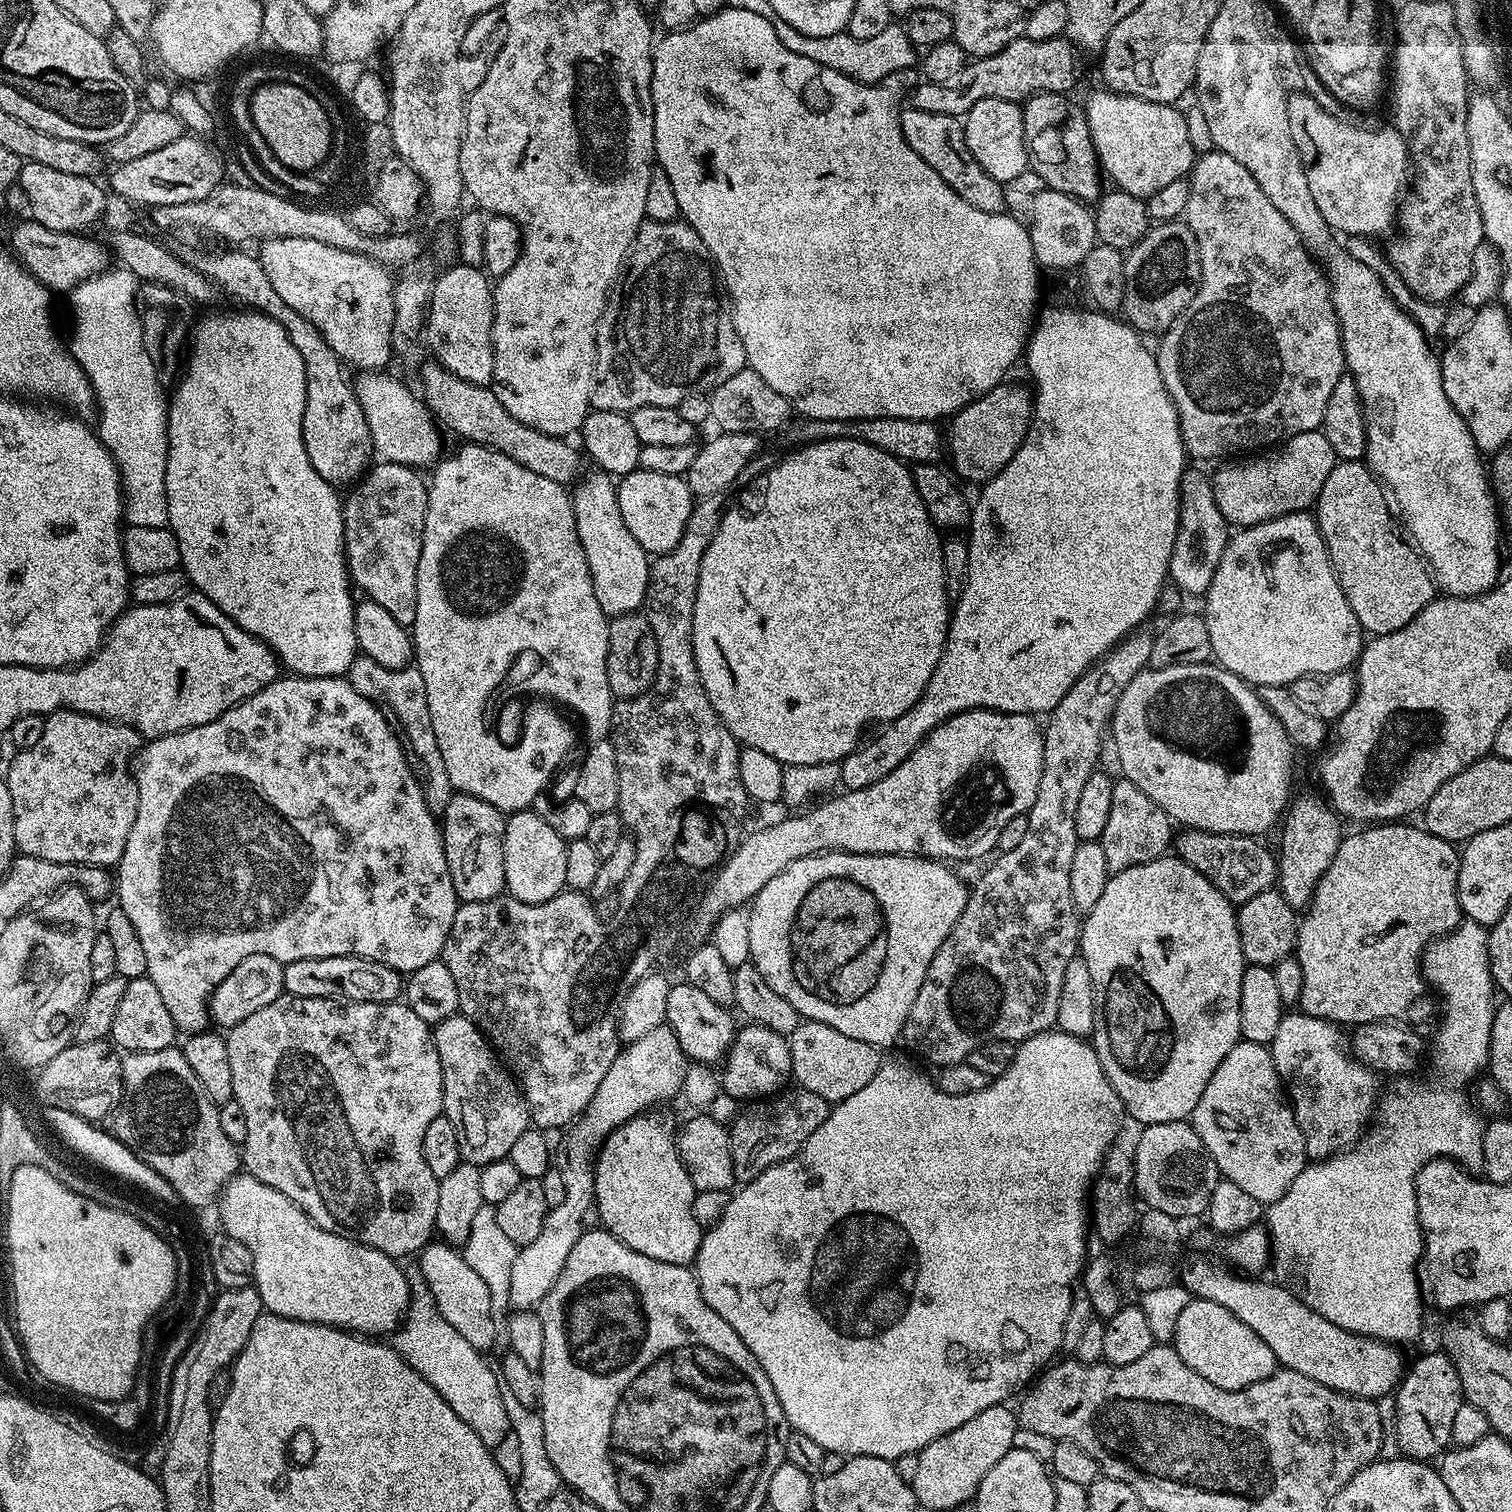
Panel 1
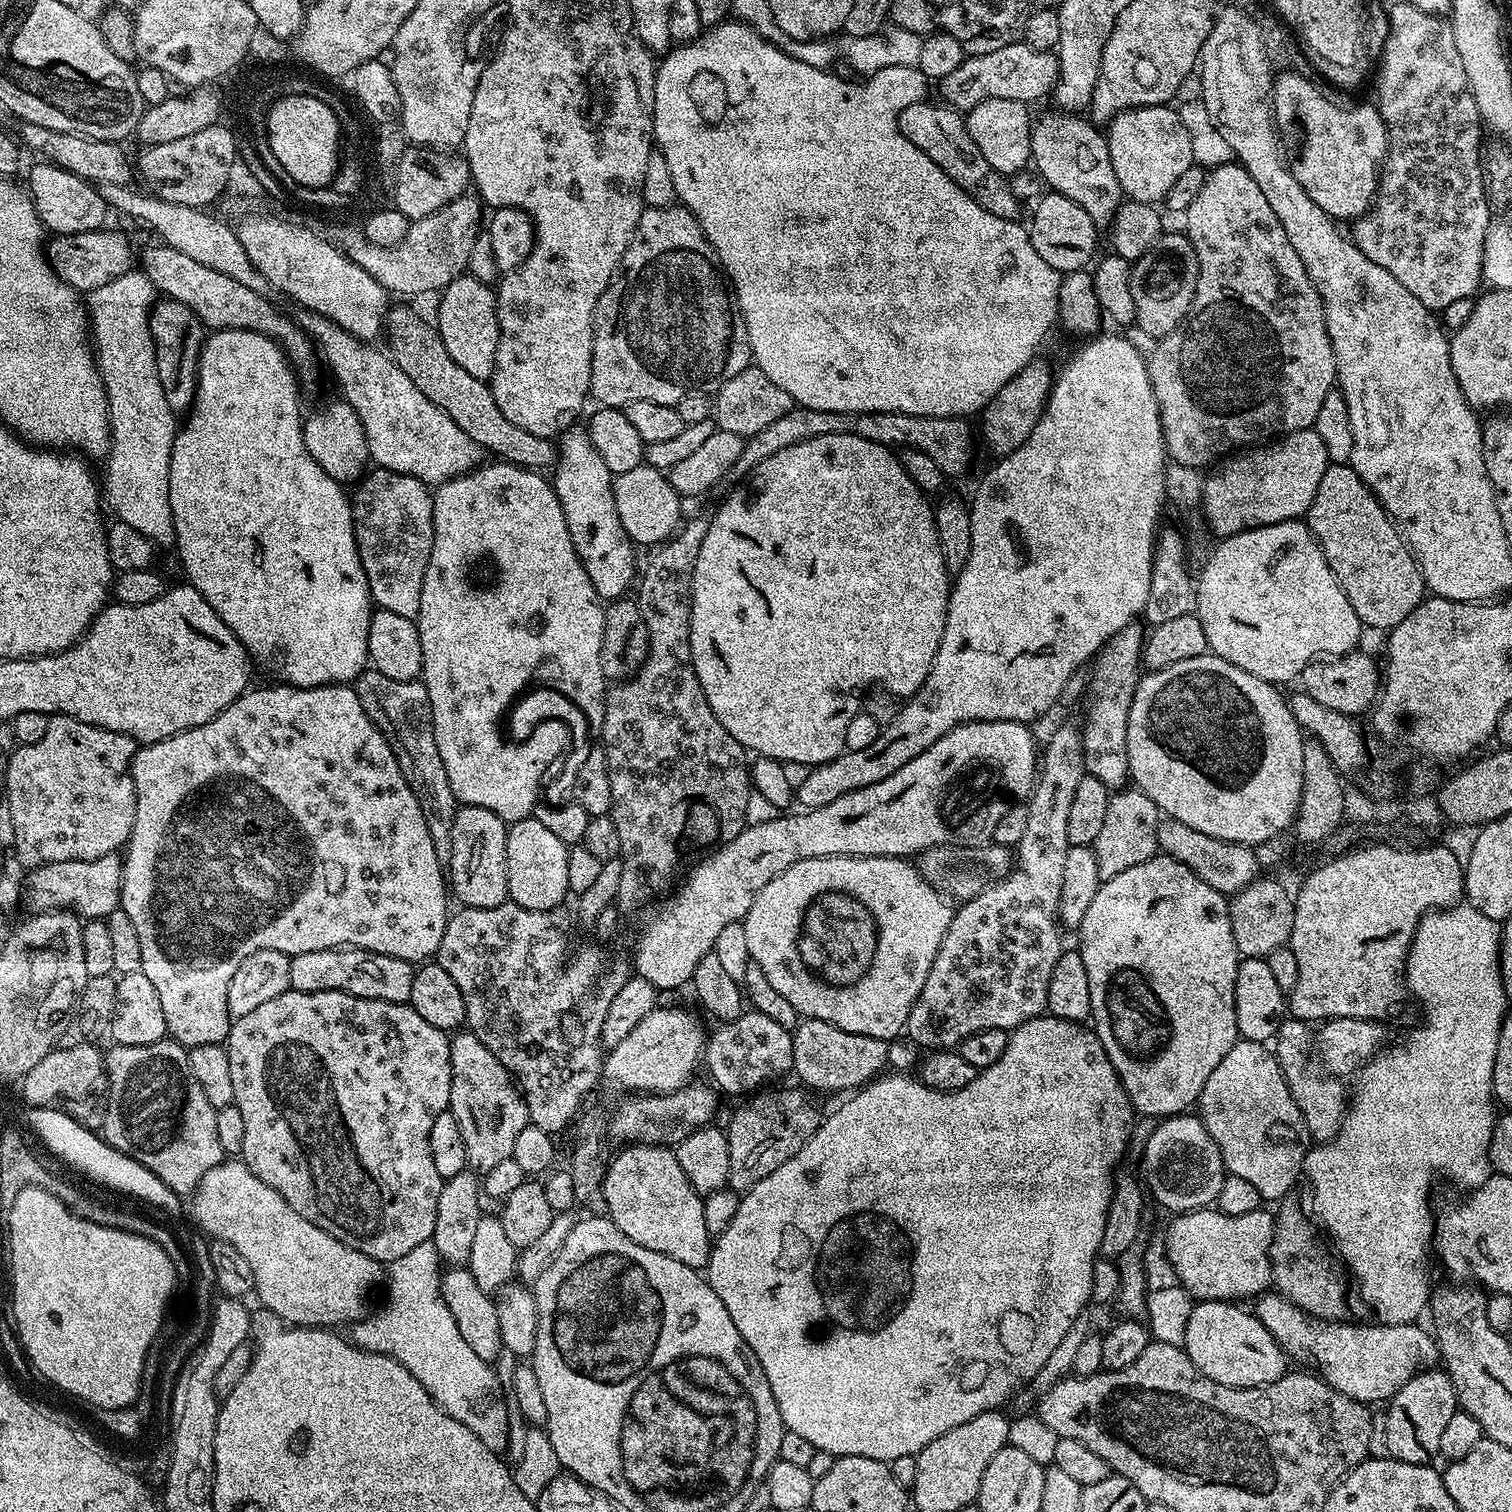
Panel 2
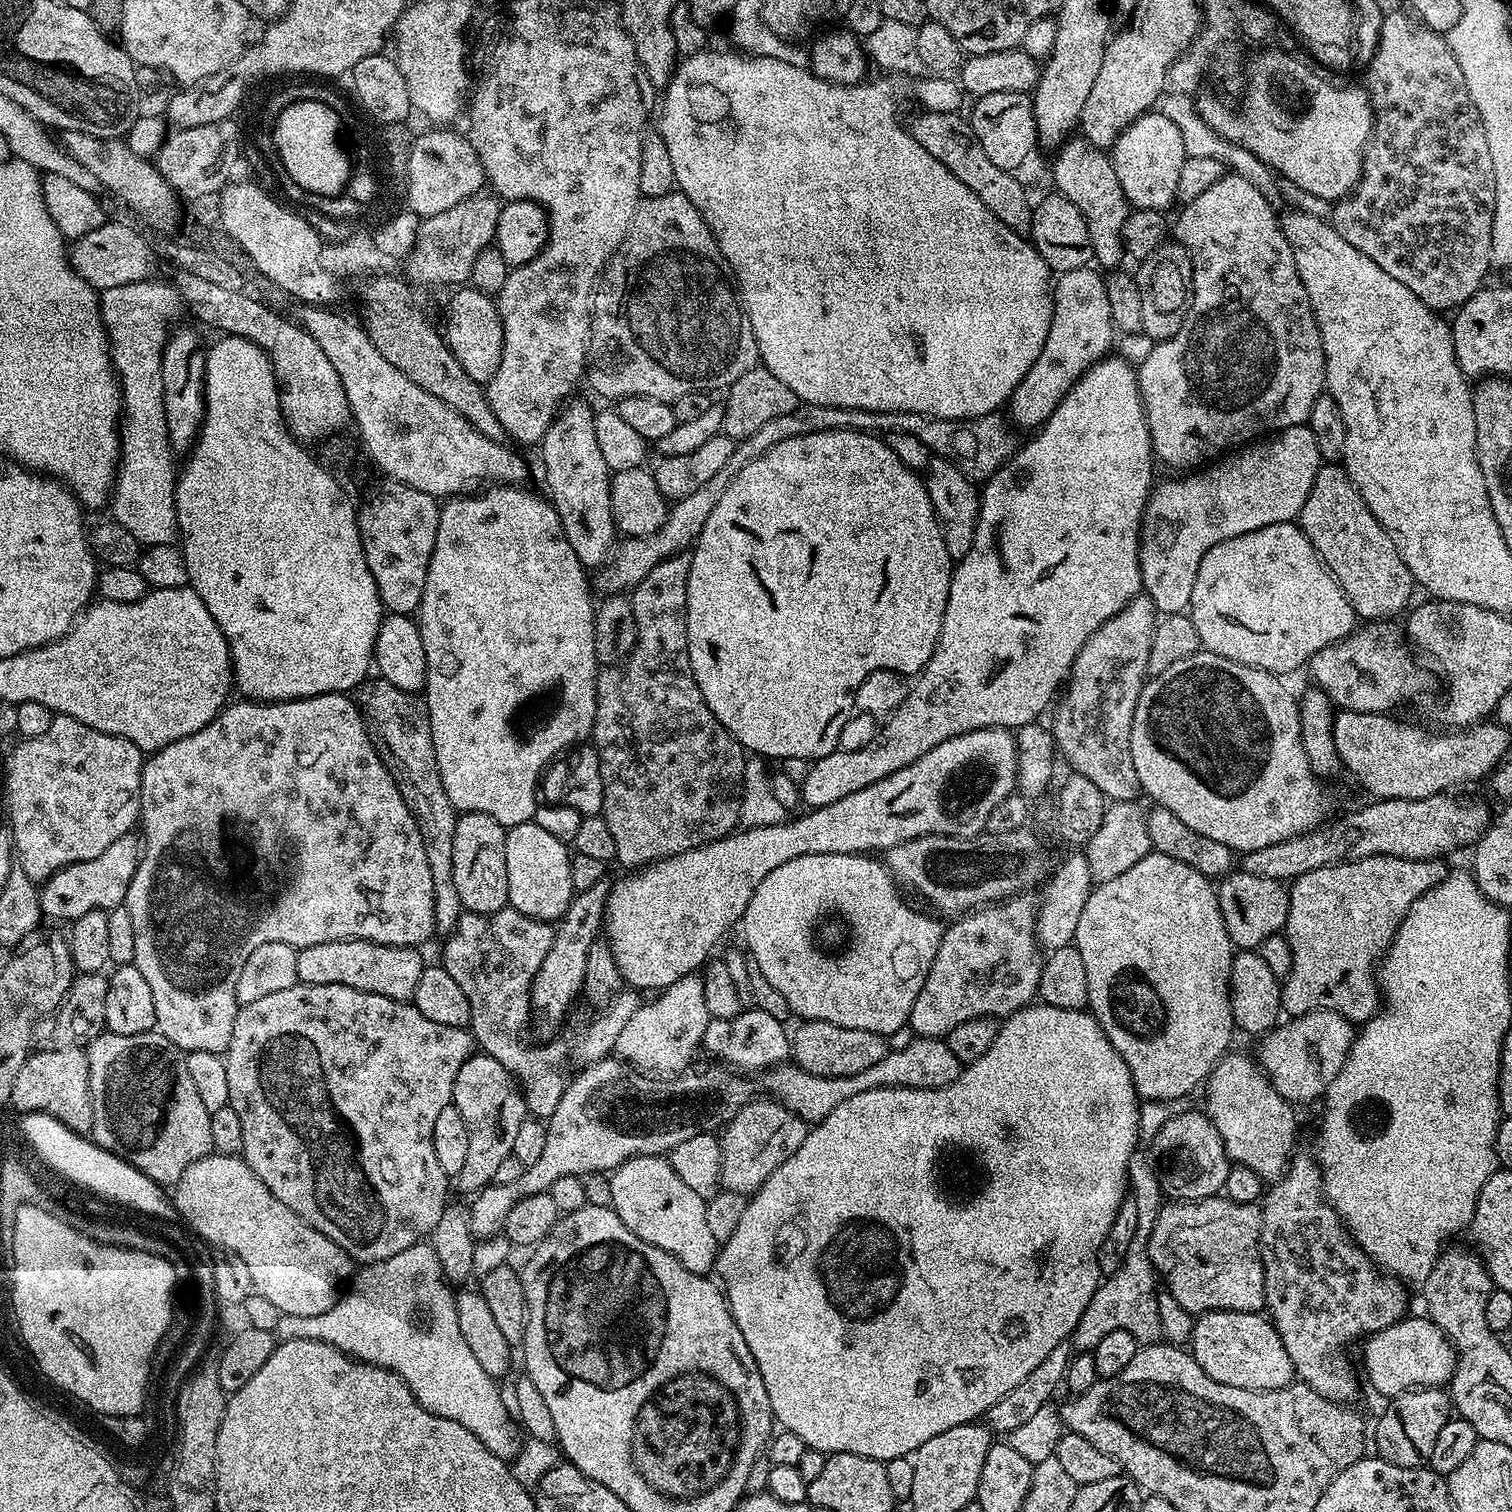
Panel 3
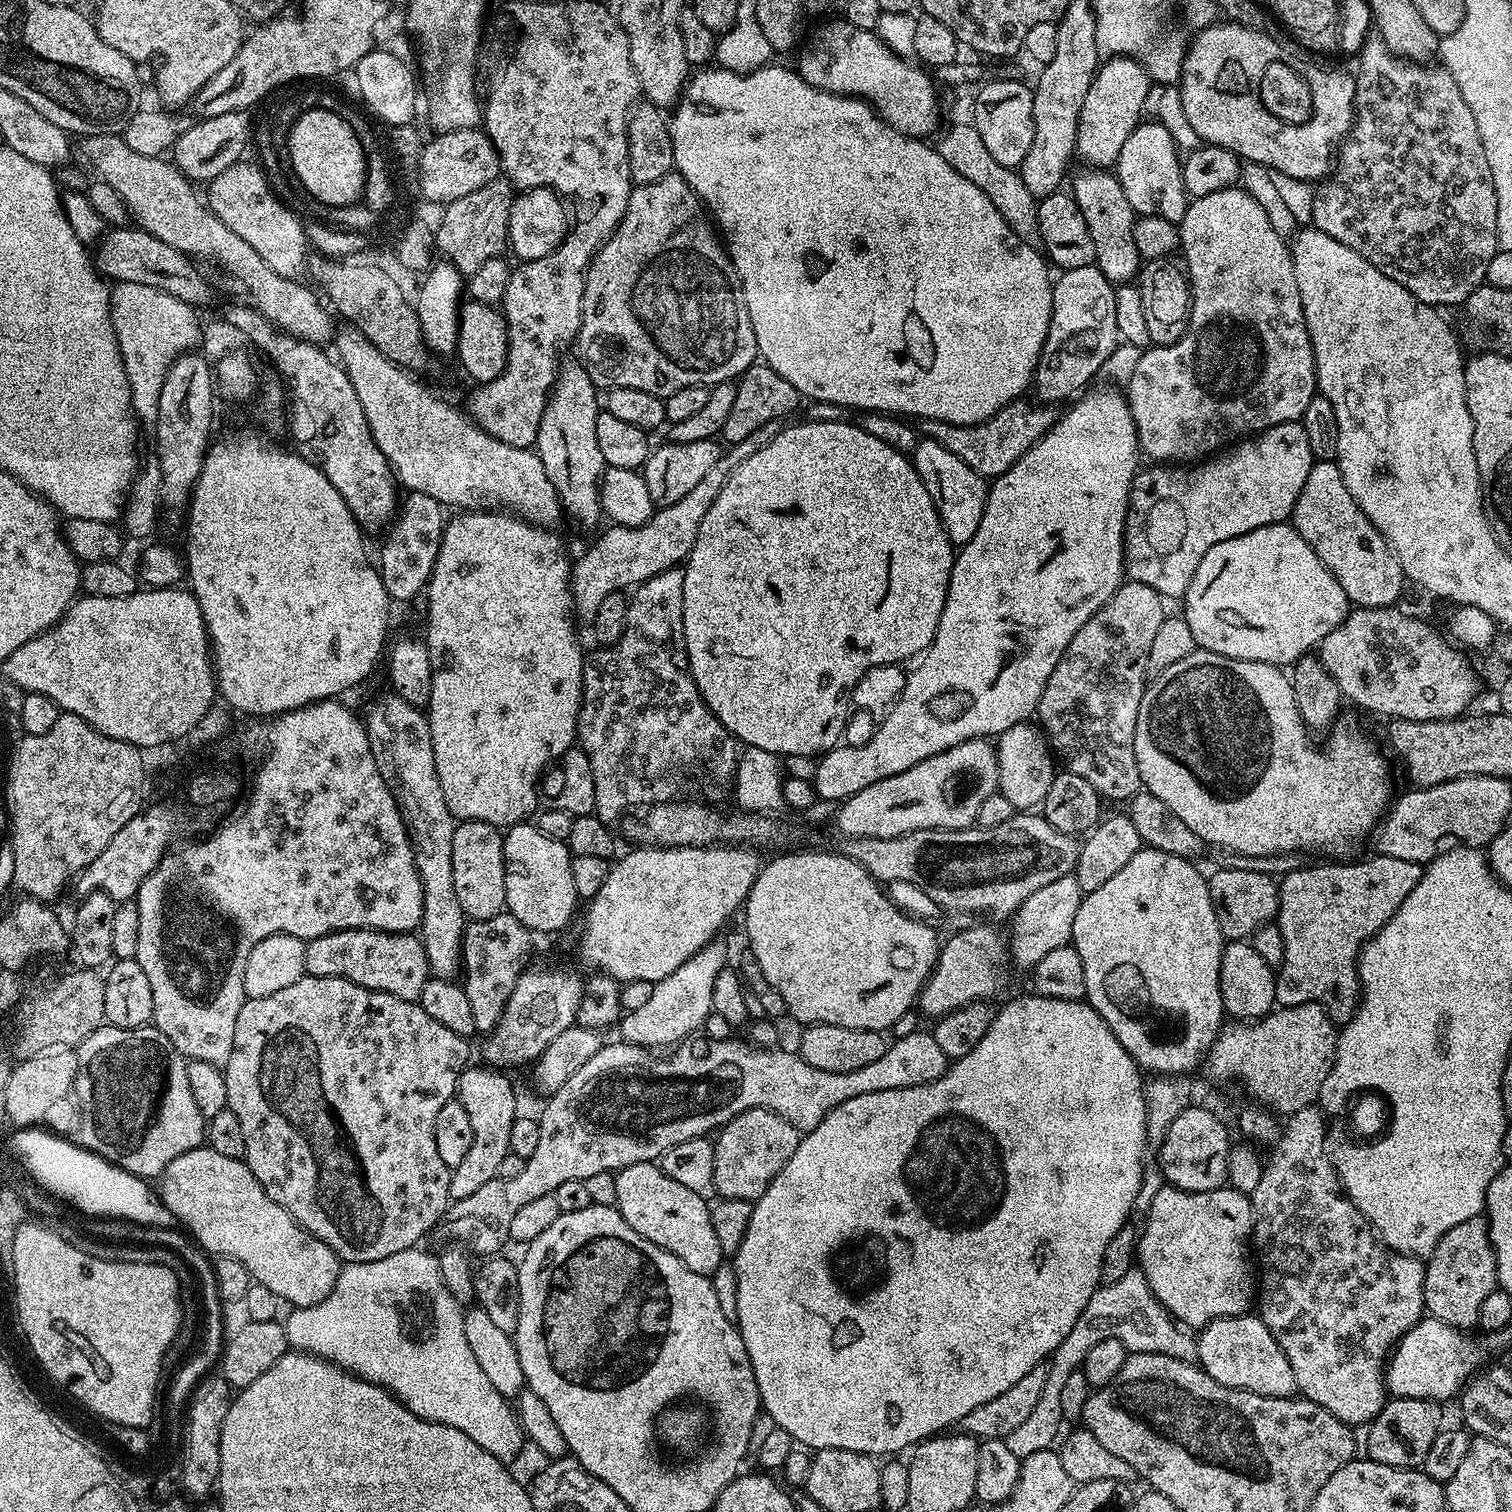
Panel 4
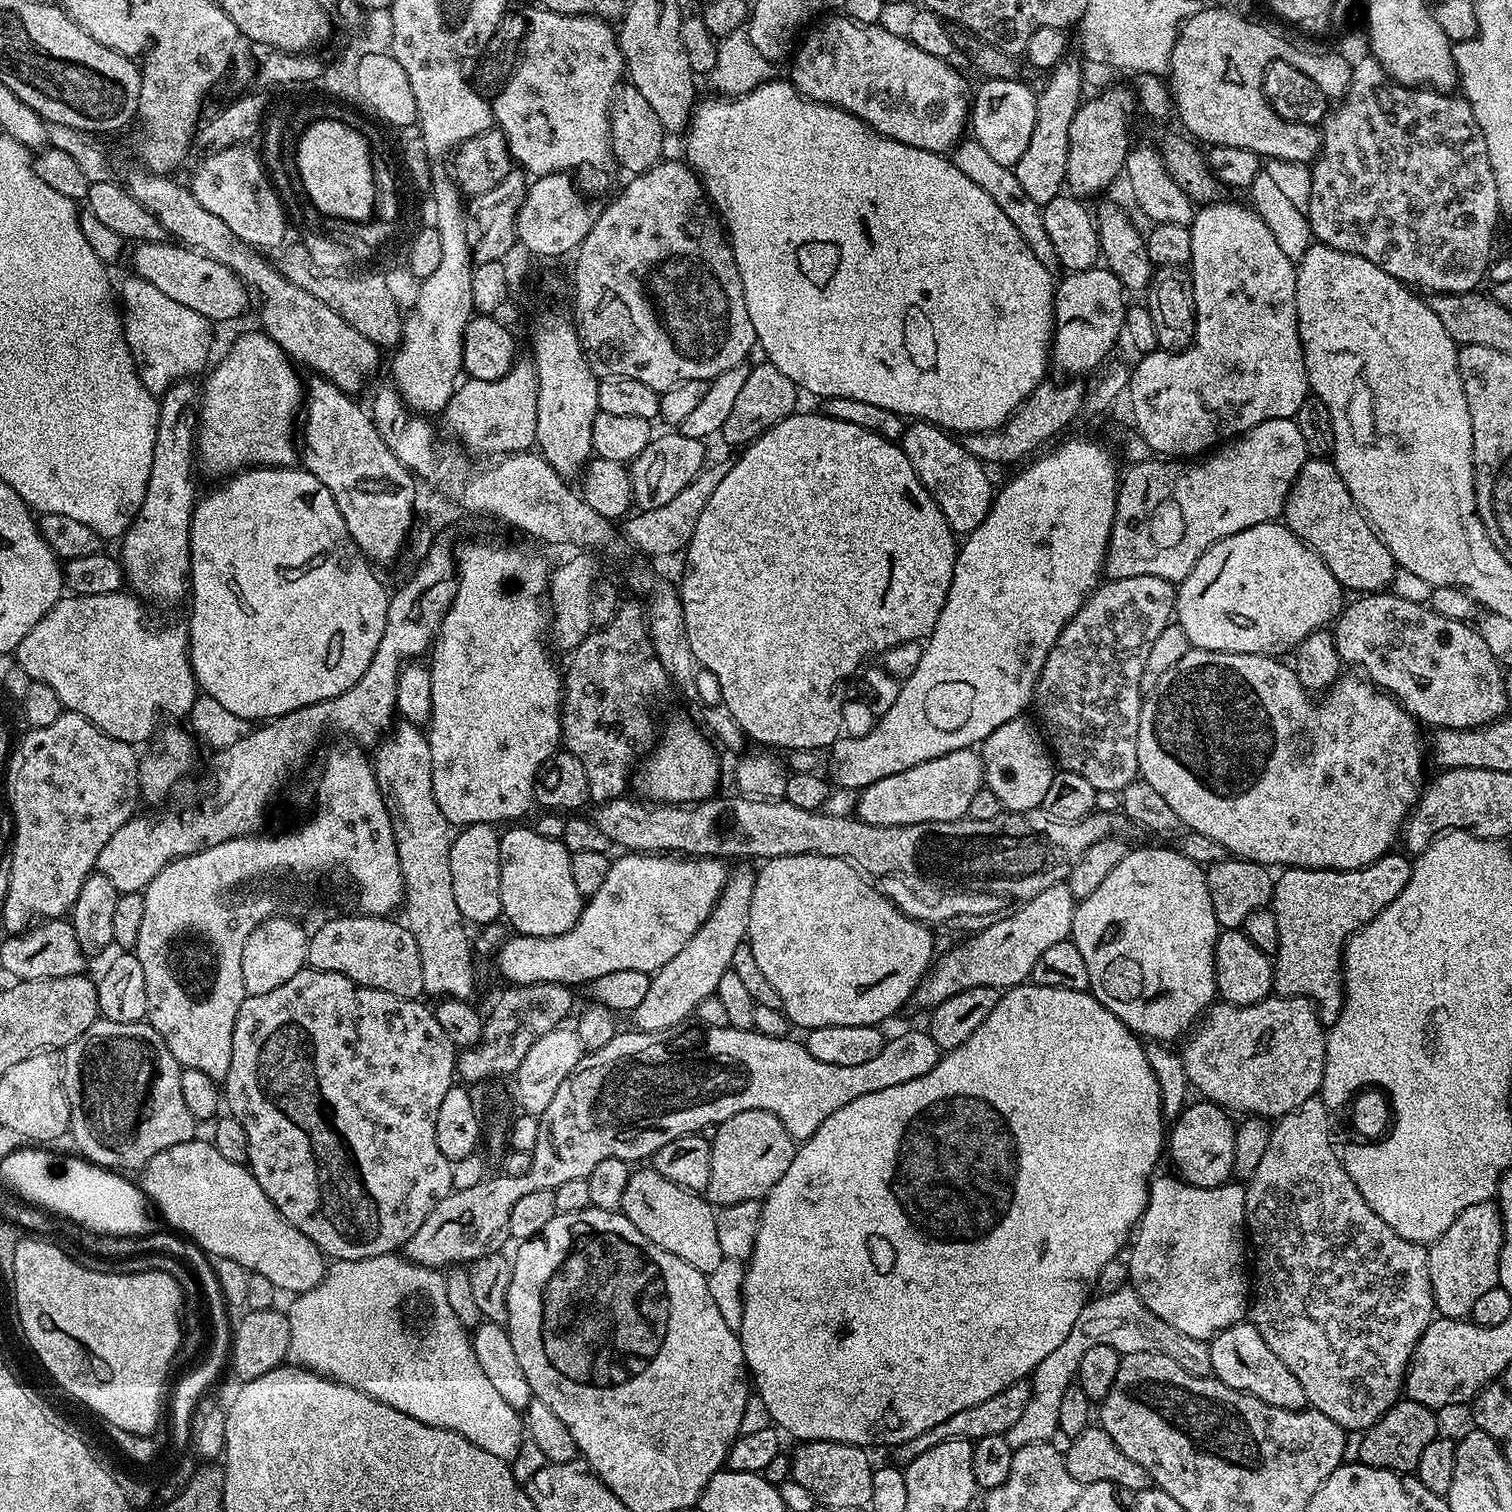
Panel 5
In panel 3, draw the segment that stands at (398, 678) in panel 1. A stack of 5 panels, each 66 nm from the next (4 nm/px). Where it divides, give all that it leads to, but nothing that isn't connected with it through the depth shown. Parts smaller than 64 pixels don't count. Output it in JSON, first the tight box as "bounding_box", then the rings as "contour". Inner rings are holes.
{"bounding_box":[358,678,462,934],"contour":[[[368,678],[358,689],[358,707],[380,757],[400,787],[406,806],[418,822],[418,830],[426,846],[426,862],[430,862],[430,878],[434,878],[436,932],[447,934],[462,915],[458,890],[454,890],[452,845],[458,813],[452,807],[450,798],[446,798],[446,786],[442,786],[442,778],[438,774],[428,705],[417,693],[398,690],[398,686],[390,686],[390,682],[379,678]]]}

